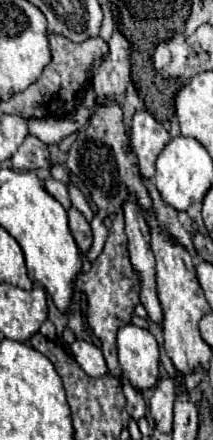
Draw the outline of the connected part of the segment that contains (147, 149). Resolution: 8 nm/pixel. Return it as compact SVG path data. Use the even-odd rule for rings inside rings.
M139 110L131 122L131 144L137 152L137 162L143 178L151 178L155 174L155 160L171 140L169 132L157 122L147 110Z

